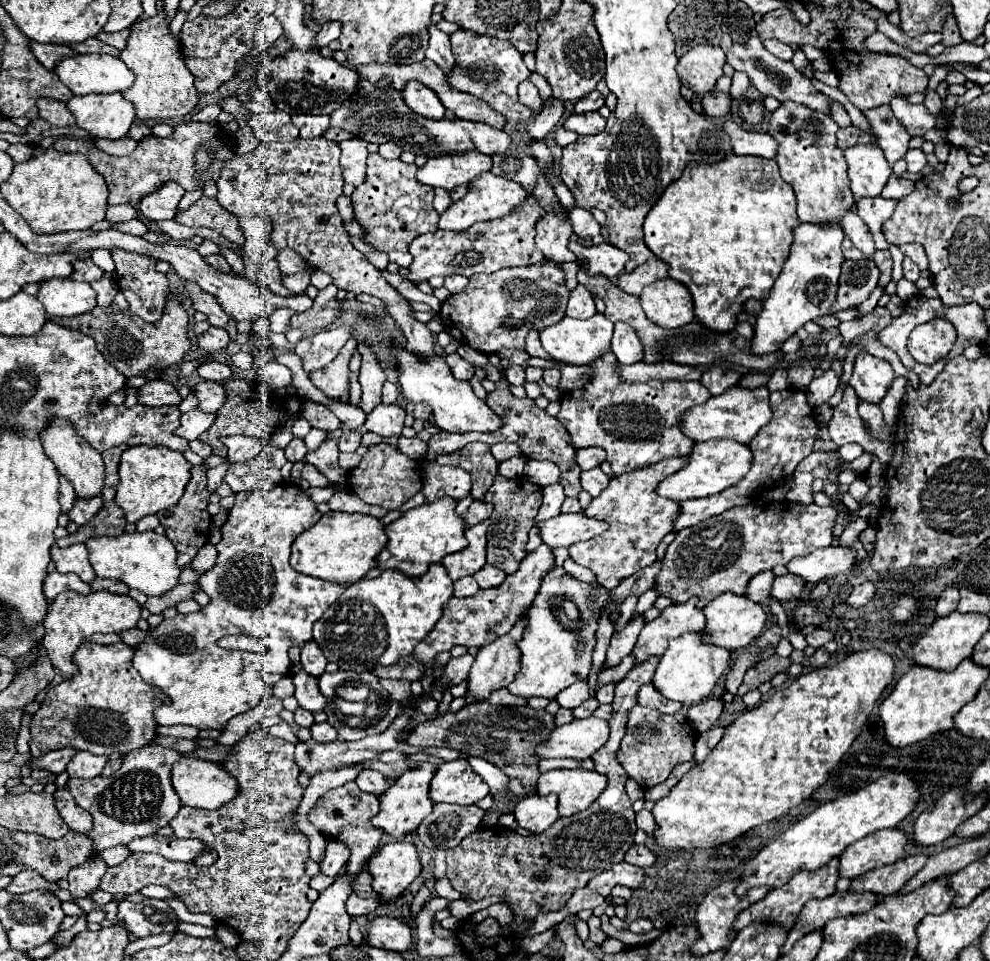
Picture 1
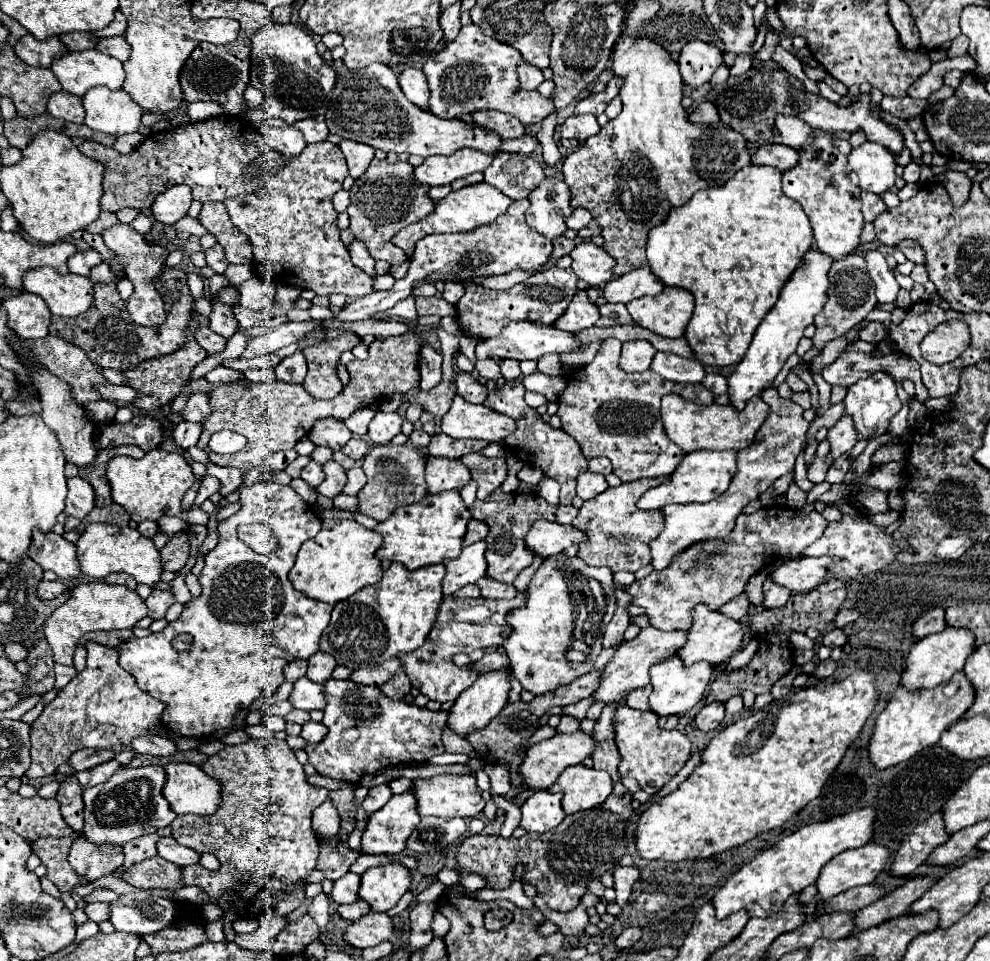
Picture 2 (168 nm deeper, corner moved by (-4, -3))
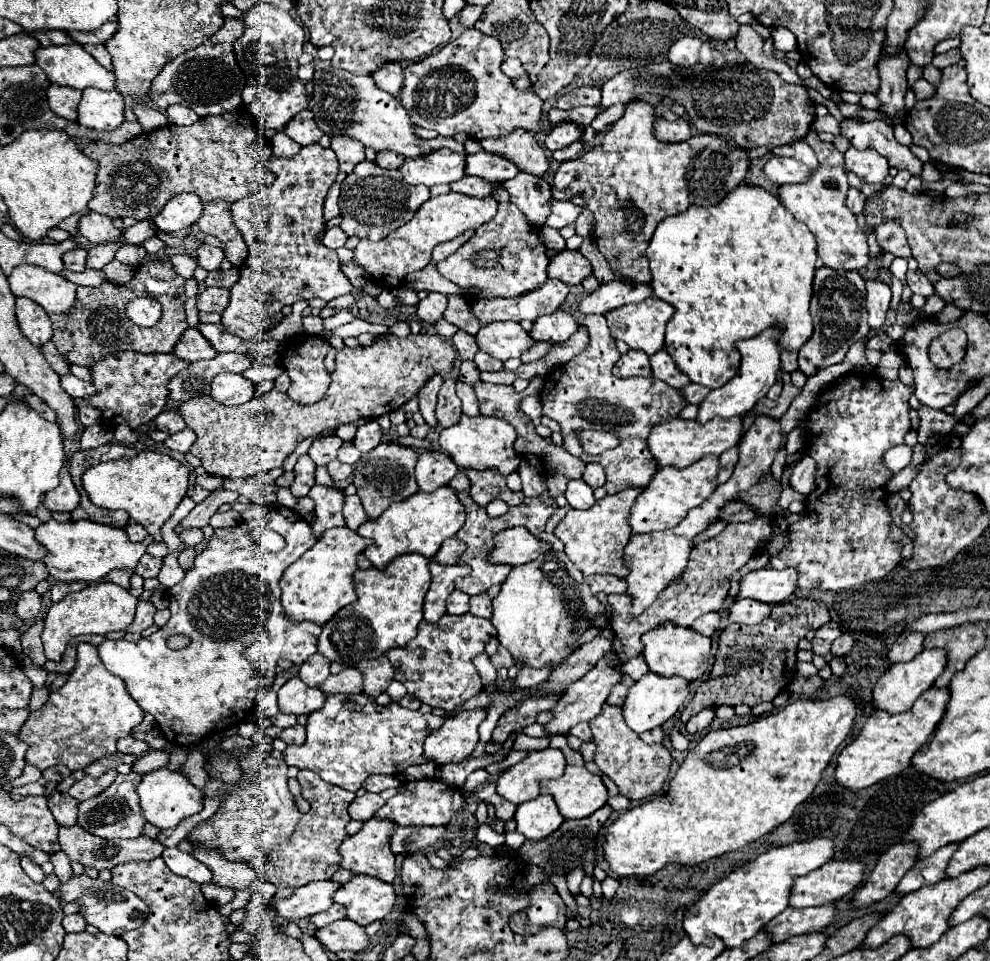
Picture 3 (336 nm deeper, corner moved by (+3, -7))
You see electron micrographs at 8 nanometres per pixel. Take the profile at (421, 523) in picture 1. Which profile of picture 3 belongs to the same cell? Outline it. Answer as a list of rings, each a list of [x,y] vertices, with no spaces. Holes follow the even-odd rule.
[[[442,486],[434,492],[418,490],[416,494],[408,496],[408,500],[404,502],[392,502],[382,512],[382,516],[366,520],[356,532],[362,538],[372,540],[372,544],[364,548],[364,556],[372,562],[372,566],[386,568],[386,564],[390,564],[396,556],[410,552],[418,552],[426,558],[432,558],[438,552],[440,544],[458,532],[464,520],[466,520],[466,512],[456,492],[450,486]]]

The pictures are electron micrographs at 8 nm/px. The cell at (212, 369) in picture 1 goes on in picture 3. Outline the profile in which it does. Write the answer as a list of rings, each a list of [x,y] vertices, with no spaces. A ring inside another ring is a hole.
[[[220,374],[212,380],[210,396],[226,406],[244,404],[254,396],[254,386],[242,374]]]

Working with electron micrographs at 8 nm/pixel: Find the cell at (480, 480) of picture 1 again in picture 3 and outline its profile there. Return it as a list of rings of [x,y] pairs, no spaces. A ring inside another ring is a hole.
[[[466,470],[472,486],[470,496],[478,506],[488,506],[492,500],[504,500],[508,506],[518,506],[525,499],[522,492],[510,492],[504,476],[496,476],[496,472],[476,472]]]

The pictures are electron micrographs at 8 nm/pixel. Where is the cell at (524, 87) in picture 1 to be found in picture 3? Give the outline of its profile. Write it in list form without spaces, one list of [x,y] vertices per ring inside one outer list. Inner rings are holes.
[[[504,58],[504,62],[502,62],[502,72],[508,74],[510,78],[516,78],[516,76],[524,74],[524,68],[522,68],[520,60],[516,60],[516,58]]]

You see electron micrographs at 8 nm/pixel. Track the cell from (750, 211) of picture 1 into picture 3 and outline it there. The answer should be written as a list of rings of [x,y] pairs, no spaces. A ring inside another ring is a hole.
[[[738,186],[718,206],[690,206],[686,212],[662,220],[650,240],[648,260],[654,296],[674,306],[674,316],[666,326],[664,348],[680,372],[694,384],[710,390],[724,386],[740,366],[736,342],[754,338],[766,328],[780,328],[784,332],[780,334],[780,348],[788,352],[798,352],[812,336],[808,306],[816,270],[816,240],[778,198],[772,198],[762,188]]]

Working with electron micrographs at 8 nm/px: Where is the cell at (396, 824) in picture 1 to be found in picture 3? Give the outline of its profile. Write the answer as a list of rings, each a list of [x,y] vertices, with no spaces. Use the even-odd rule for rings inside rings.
[[[370,818],[364,822],[362,830],[354,836],[348,836],[338,852],[342,856],[340,868],[350,870],[352,874],[364,874],[380,878],[382,882],[392,884],[396,878],[394,854],[388,848],[388,832],[396,824],[388,824],[388,820]]]

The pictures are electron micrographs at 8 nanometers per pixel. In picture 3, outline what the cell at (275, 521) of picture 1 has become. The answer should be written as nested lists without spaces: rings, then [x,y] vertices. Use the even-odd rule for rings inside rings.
[[[284,506],[270,508],[270,512],[268,512],[262,520],[250,520],[250,522],[242,522],[242,524],[238,524],[238,526],[234,526],[234,528],[214,530],[214,536],[208,540],[206,548],[196,556],[194,568],[186,572],[186,576],[182,578],[182,582],[178,582],[176,586],[172,586],[172,588],[168,590],[168,598],[170,598],[170,606],[168,606],[168,608],[170,608],[170,612],[172,612],[168,624],[162,626],[162,628],[160,628],[158,632],[154,632],[152,636],[140,638],[138,642],[104,640],[104,642],[98,646],[98,652],[100,652],[100,658],[102,658],[104,666],[106,666],[112,674],[116,674],[116,676],[120,676],[120,678],[124,680],[126,690],[130,692],[130,696],[136,698],[138,706],[140,706],[144,712],[148,712],[148,714],[154,716],[156,724],[160,726],[160,730],[164,732],[164,736],[168,738],[168,742],[172,742],[172,744],[176,744],[176,746],[196,744],[196,742],[200,742],[204,736],[208,736],[208,734],[214,732],[214,730],[222,730],[222,728],[228,728],[230,724],[240,724],[240,722],[244,722],[248,710],[250,710],[250,708],[254,706],[254,702],[256,702],[258,688],[270,688],[270,686],[272,686],[274,676],[276,676],[276,662],[278,662],[280,658],[290,660],[292,664],[298,664],[298,666],[300,666],[304,660],[308,660],[308,656],[312,656],[312,654],[318,650],[316,646],[318,646],[318,636],[320,636],[322,628],[316,628],[316,624],[292,624],[290,620],[286,620],[284,610],[282,610],[282,606],[280,606],[280,586],[278,586],[278,582],[280,582],[280,578],[282,578],[282,572],[284,572],[292,562],[296,562],[308,548],[312,548],[314,542],[316,542],[316,538],[312,536],[312,530],[308,528],[308,522],[302,520],[292,508],[284,508]],[[254,526],[266,526],[266,528],[278,532],[278,534],[286,540],[284,550],[280,550],[280,552],[268,552],[268,550],[264,550],[264,548],[262,548],[258,542],[254,542],[254,538],[250,536],[250,530],[252,530]],[[172,634],[184,634],[184,636],[188,636],[188,638],[190,638],[190,644],[188,644],[184,650],[166,650],[166,638],[172,636]]]

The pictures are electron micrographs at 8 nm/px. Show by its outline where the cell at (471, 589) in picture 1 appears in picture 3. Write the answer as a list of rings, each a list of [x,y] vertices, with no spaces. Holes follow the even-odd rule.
[[[454,590],[454,592],[448,596],[448,600],[446,600],[446,612],[448,612],[448,614],[456,614],[456,616],[466,614],[466,612],[468,612],[468,598],[470,598],[468,594]]]

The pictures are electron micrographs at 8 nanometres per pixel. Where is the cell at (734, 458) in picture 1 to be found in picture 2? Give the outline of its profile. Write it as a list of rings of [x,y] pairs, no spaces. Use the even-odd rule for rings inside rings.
[[[699,450],[699,452],[691,452],[683,458],[683,462],[679,464],[679,468],[671,474],[671,478],[651,490],[647,490],[641,500],[639,500],[639,508],[647,510],[647,508],[663,508],[667,504],[687,504],[687,502],[709,502],[715,496],[721,496],[733,476],[737,472],[737,452],[731,450]]]

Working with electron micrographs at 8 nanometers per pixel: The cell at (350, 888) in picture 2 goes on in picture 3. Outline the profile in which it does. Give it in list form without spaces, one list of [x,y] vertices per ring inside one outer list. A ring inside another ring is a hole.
[[[330,880],[308,882],[296,888],[288,898],[268,904],[268,910],[274,910],[278,918],[298,922],[302,918],[328,910],[332,906],[332,894],[338,890],[338,886],[340,884]]]

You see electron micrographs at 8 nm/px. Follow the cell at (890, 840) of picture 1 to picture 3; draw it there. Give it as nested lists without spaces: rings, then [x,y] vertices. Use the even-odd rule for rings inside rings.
[[[826,862],[820,870],[794,878],[788,906],[810,908],[836,902],[850,894],[864,878],[864,864]]]

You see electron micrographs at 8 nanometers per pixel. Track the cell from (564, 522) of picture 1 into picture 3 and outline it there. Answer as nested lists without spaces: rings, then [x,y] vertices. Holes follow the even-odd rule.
[[[506,528],[494,534],[494,548],[488,554],[488,564],[520,566],[524,562],[536,560],[548,548],[550,546],[546,542],[540,542],[526,528]]]

